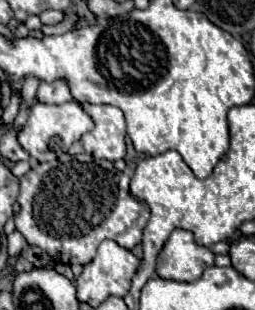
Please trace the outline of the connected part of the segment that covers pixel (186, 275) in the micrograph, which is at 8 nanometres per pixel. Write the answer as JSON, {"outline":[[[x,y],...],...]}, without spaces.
{"outline":[[[175,229],[157,257],[157,275],[173,281],[197,281],[215,255],[193,241],[193,233]]]}

